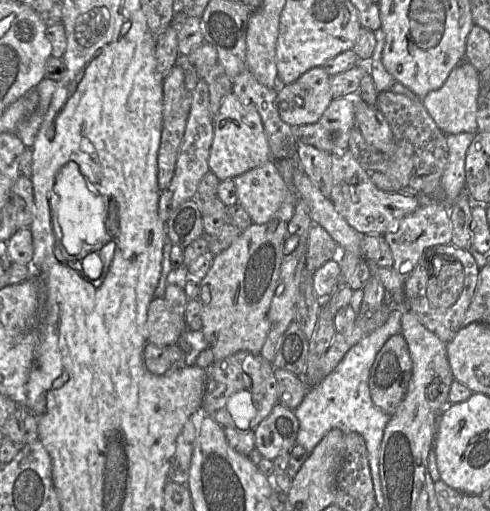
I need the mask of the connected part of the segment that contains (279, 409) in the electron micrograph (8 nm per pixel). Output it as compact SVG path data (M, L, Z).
M276 403L271 413L254 429L255 448L272 461L297 444L298 430L299 421L293 411Z

